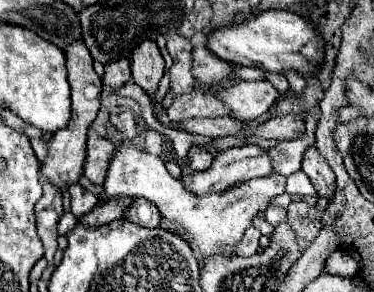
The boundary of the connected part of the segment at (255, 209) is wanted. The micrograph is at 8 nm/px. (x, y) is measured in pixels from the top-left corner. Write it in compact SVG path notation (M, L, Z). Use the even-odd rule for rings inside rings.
M131 143L117 145L117 153L111 161L107 181L103 185L105 193L109 197L117 195L131 195L131 197L145 197L151 203L157 205L163 217L175 221L187 235L193 239L193 249L197 259L205 259L209 255L233 255L233 245L237 245L245 233L245 229L251 225L253 217L269 207L269 201L281 193L285 193L285 179L279 173L271 173L271 177L259 177L241 185L235 185L223 193L213 195L193 195L189 193L179 179L173 179L161 157L149 155L147 151L135 149Z

